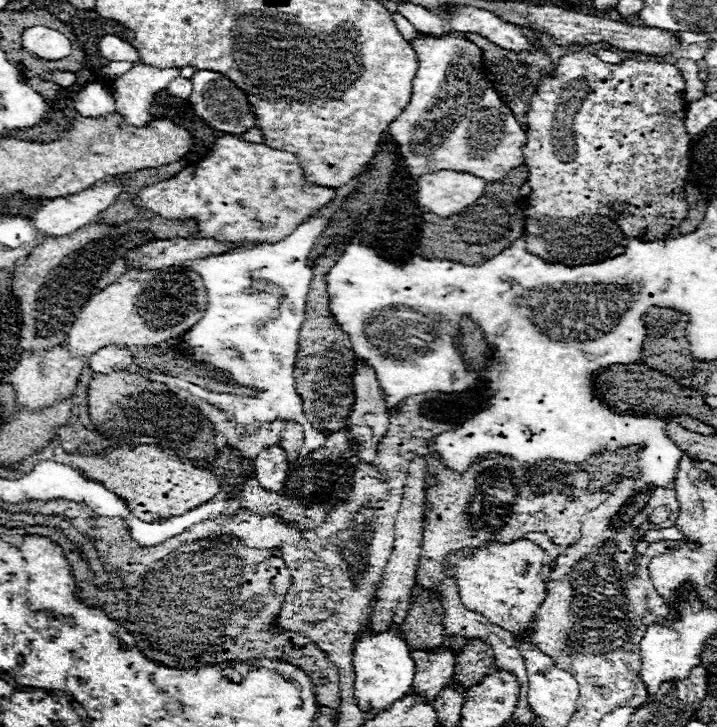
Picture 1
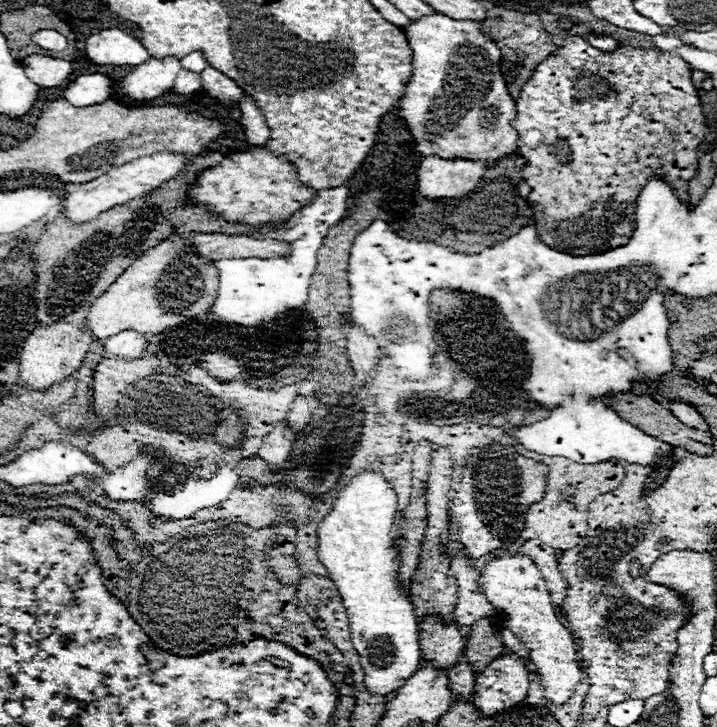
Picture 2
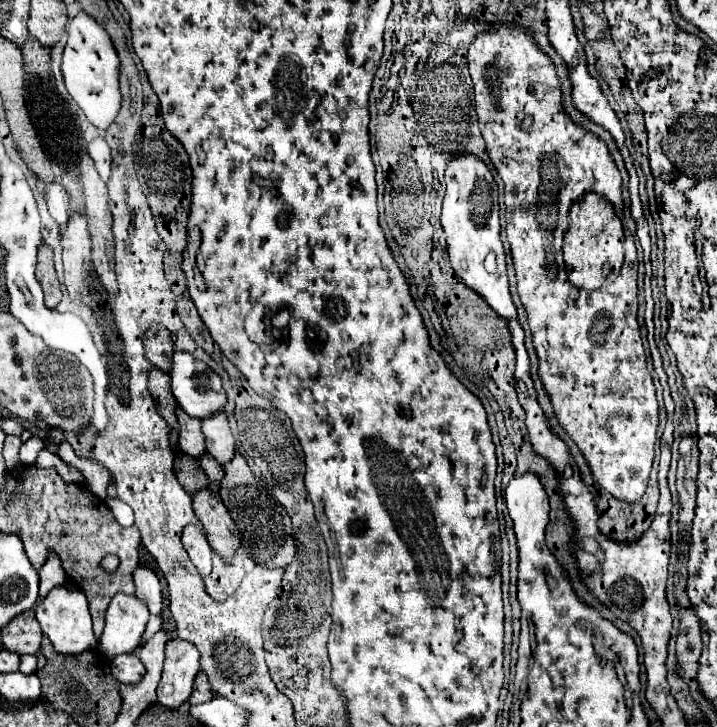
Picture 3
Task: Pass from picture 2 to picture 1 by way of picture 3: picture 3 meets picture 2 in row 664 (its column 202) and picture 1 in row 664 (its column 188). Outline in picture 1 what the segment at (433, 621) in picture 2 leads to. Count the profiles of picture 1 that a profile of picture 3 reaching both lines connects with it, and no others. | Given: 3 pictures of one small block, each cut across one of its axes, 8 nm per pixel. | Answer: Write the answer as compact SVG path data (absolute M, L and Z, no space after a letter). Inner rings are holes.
M434 648L434 650L414 650L412 658L416 662L414 690L420 692L426 700L434 700L436 694L452 680L456 654L452 648Z

